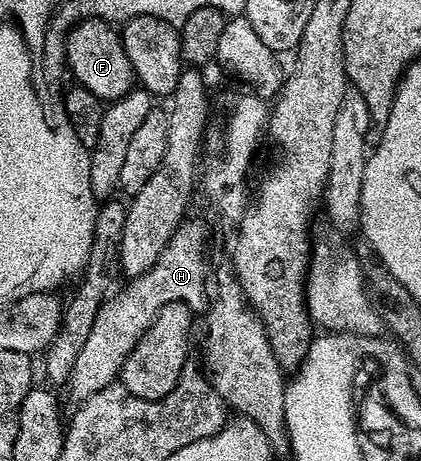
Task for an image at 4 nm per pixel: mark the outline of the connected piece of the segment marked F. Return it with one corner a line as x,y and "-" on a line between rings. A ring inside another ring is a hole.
89,17
73,26
66,34
66,64
69,72
74,72
74,81
103,103
120,99
136,85
134,68
128,63
119,30
109,21

